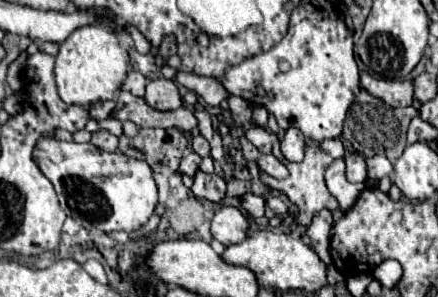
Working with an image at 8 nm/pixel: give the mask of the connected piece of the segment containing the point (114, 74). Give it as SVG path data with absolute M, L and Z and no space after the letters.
M85 25L75 29L59 47L59 55L55 57L55 79L57 79L57 87L59 87L59 97L65 103L71 105L81 105L87 107L91 103L97 101L105 101L105 99L113 99L115 91L121 87L121 83L127 77L127 65L129 65L129 55L127 51L119 45L117 41L117 33L101 27L101 25Z

